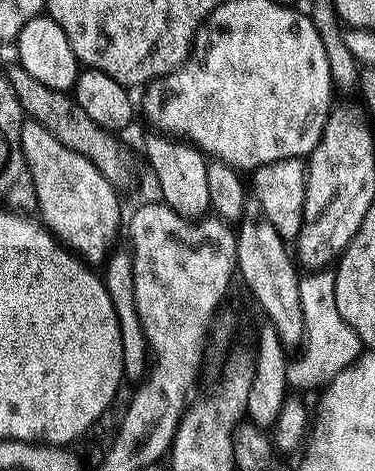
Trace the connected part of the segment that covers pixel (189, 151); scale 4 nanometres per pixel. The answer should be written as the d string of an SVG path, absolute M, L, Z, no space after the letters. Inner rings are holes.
M152 132L144 142L144 154L148 157L149 168L156 173L156 186L160 189L159 197L164 205L178 212L183 218L193 220L209 213L210 191L206 180L209 159L203 150L187 140Z

